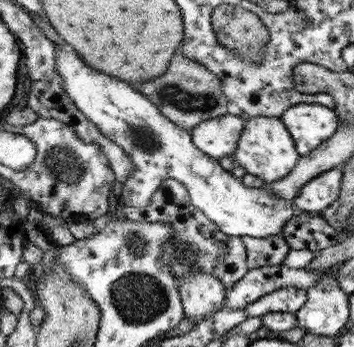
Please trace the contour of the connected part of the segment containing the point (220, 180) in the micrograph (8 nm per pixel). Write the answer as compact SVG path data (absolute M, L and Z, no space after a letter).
M56 44L55 72L63 83L64 93L73 103L73 106L87 120L98 128L98 131L107 137L111 142L120 145L129 154L134 162L134 171L130 173L130 178L124 181L122 185L121 199L126 207L144 207L150 203L155 192L161 186L162 181L174 179L181 181L189 191L189 197L192 198L192 204L201 210L223 233L228 236L266 238L266 236L282 235L282 228L286 222L293 218L293 202L283 200L272 192L268 187L250 188L244 186L238 177L228 174L224 168L220 168L218 159L209 157L202 152L193 140L190 140L190 132L174 125L172 121L154 105L144 93L134 84L126 84L124 80L112 78L104 72L98 72L90 68L70 46L66 44Z

